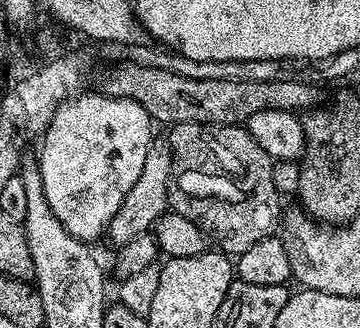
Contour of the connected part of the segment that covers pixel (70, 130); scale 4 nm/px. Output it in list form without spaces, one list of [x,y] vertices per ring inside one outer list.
[[[80,93],[59,107],[50,126],[44,130],[45,143],[41,146],[39,163],[41,184],[51,212],[71,236],[80,238],[86,244],[92,243],[92,238],[97,238],[100,234],[102,237],[108,231],[109,221],[115,216],[115,212],[119,212],[135,180],[139,180],[139,172],[143,172],[143,163],[147,161],[149,145],[155,141],[154,123],[140,101],[89,93]]]

